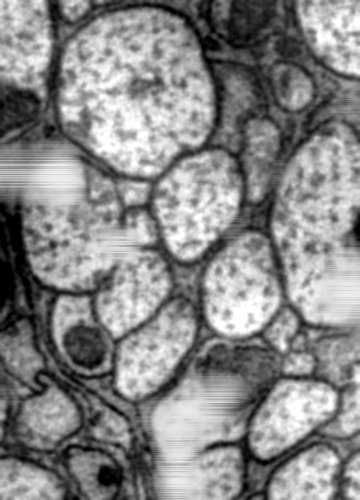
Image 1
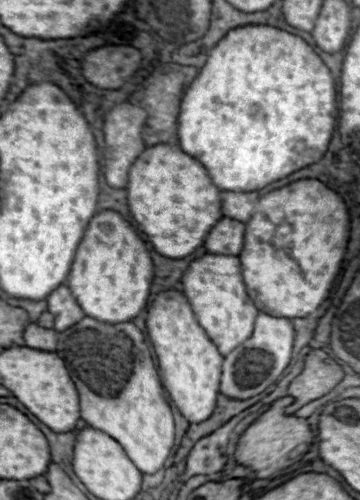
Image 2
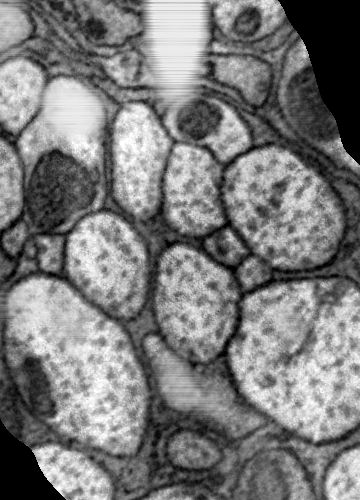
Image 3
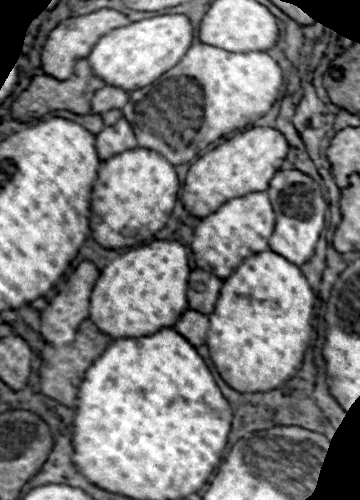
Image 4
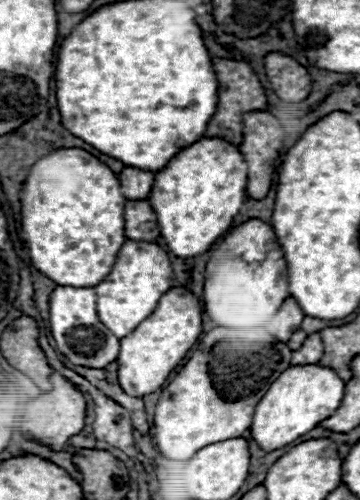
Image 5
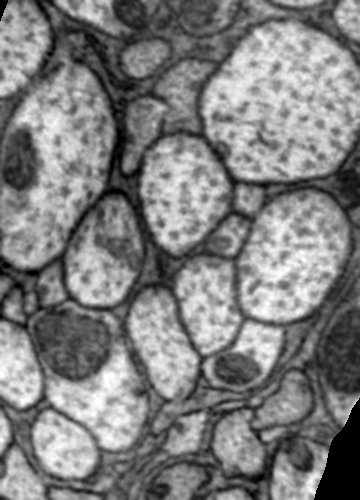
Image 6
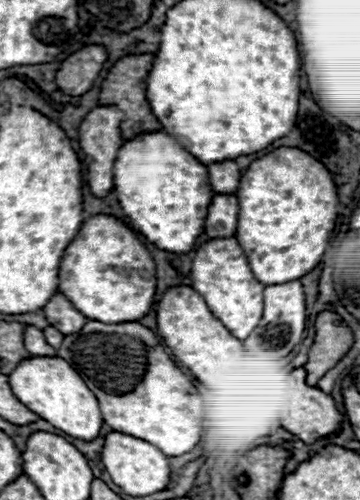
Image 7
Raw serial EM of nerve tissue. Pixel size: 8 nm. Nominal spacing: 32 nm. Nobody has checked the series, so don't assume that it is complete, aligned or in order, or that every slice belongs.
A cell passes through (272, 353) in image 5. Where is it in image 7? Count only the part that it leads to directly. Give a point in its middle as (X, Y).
(140, 394)

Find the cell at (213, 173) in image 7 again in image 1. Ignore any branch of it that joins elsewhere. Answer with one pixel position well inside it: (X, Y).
(137, 193)

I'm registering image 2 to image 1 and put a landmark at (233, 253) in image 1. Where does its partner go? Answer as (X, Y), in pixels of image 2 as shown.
(125, 240)

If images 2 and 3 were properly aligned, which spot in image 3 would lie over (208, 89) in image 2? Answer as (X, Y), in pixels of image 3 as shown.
(270, 396)

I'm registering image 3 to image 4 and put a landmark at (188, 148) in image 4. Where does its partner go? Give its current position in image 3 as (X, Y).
(96, 192)

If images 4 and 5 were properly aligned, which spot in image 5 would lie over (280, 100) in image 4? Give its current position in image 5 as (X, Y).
(148, 427)

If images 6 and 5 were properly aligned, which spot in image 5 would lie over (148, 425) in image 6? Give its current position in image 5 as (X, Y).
(152, 424)

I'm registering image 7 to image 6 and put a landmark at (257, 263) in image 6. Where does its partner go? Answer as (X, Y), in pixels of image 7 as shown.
(257, 236)

